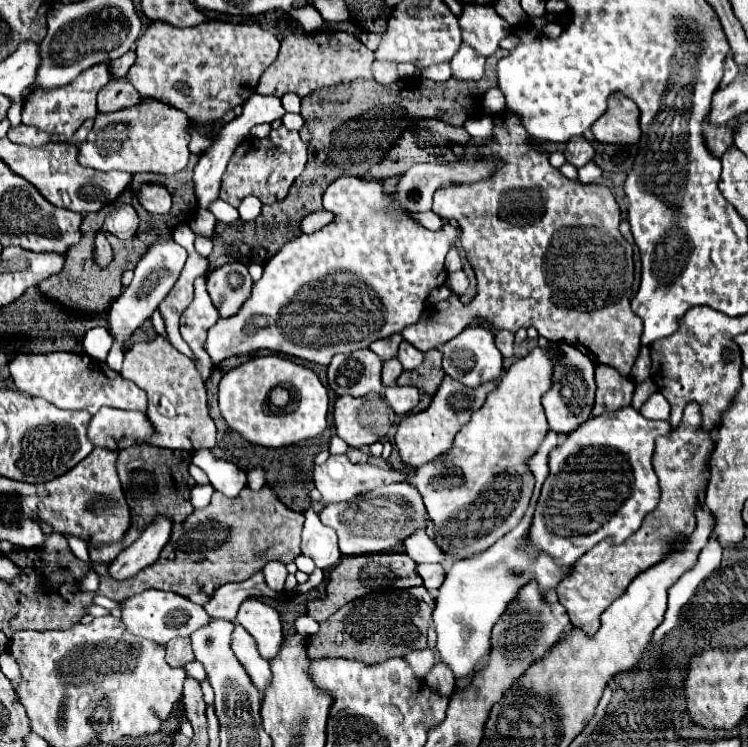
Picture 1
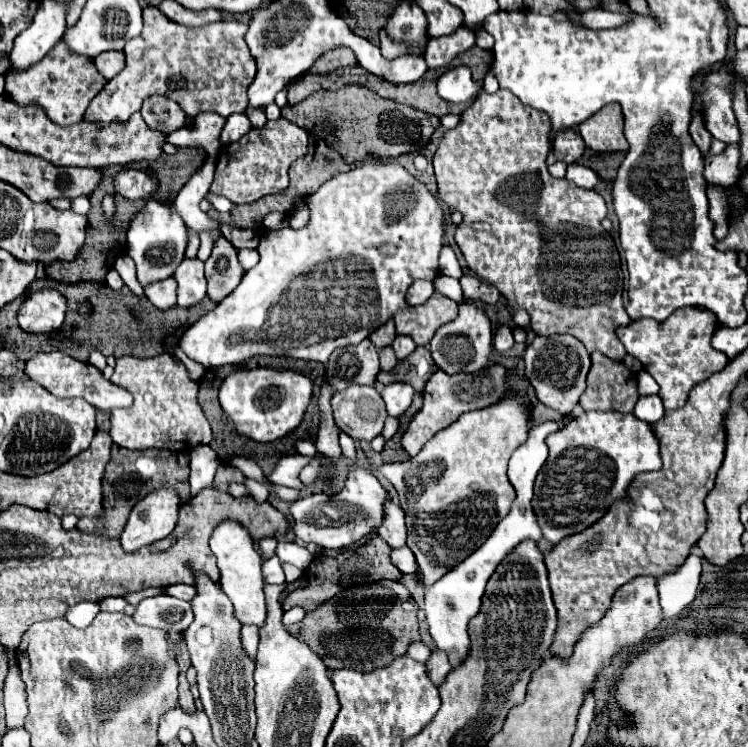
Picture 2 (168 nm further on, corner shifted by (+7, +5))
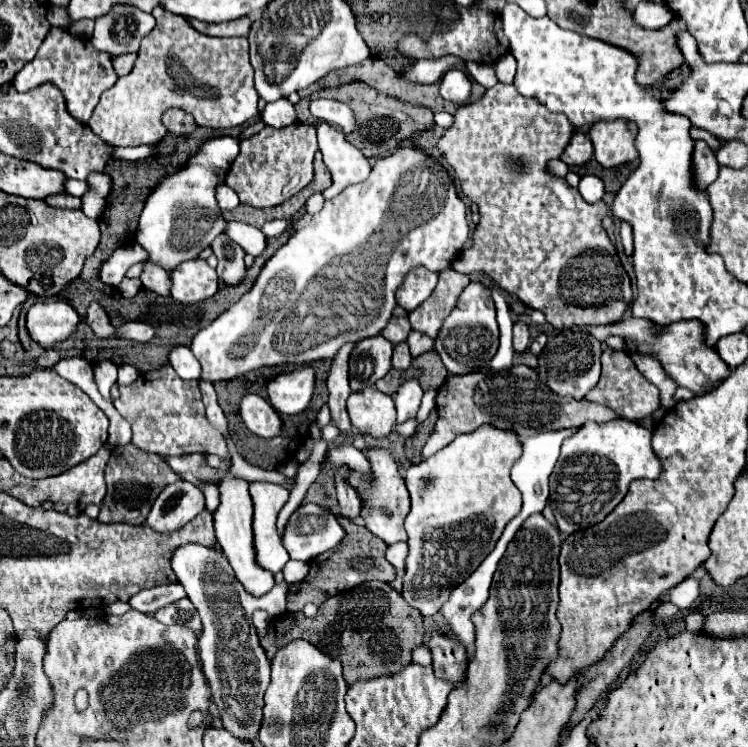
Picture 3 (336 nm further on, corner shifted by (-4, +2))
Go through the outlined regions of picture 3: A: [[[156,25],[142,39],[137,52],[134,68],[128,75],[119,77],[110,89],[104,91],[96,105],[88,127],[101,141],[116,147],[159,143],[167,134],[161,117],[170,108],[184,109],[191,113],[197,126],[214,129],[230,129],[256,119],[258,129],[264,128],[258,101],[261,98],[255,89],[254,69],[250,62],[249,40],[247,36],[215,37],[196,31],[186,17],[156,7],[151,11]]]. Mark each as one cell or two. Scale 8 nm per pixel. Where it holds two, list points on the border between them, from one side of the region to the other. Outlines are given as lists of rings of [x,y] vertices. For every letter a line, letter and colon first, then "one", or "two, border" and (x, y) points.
A: one

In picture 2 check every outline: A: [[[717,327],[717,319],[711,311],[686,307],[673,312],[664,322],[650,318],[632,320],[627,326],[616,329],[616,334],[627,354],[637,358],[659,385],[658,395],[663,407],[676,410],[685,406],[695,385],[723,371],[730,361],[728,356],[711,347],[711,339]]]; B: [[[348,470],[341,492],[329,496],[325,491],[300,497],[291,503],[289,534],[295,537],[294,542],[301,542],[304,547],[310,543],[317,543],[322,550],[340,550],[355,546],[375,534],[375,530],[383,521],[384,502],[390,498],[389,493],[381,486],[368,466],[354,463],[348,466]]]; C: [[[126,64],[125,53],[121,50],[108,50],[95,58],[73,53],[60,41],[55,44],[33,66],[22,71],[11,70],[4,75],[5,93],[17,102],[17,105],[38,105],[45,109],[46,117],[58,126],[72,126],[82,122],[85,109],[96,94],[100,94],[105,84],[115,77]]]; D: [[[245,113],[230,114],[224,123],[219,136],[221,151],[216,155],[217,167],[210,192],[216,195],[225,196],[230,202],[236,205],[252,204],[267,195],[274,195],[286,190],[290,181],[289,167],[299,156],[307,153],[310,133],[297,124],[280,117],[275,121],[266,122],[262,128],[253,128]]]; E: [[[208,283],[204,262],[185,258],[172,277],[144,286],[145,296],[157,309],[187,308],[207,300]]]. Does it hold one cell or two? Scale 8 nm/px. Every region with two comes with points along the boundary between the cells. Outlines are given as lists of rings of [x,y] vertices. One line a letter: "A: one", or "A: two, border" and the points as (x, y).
A: one
B: one
C: two, border (92, 58), (95, 68), (108, 80)
D: two, border (252, 127), (234, 141), (221, 147)
E: two, border (171, 277), (176, 282), (176, 306)

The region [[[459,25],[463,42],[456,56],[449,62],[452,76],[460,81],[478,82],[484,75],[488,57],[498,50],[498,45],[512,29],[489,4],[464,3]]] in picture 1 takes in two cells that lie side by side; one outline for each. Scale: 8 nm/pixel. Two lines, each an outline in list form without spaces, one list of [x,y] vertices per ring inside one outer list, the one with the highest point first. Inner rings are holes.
[[[464,3],[459,25],[463,43],[487,59],[512,32],[511,26],[489,4]]]
[[[462,42],[456,56],[452,57],[452,76],[460,81],[478,82],[484,75],[488,59],[478,55],[472,47]]]

